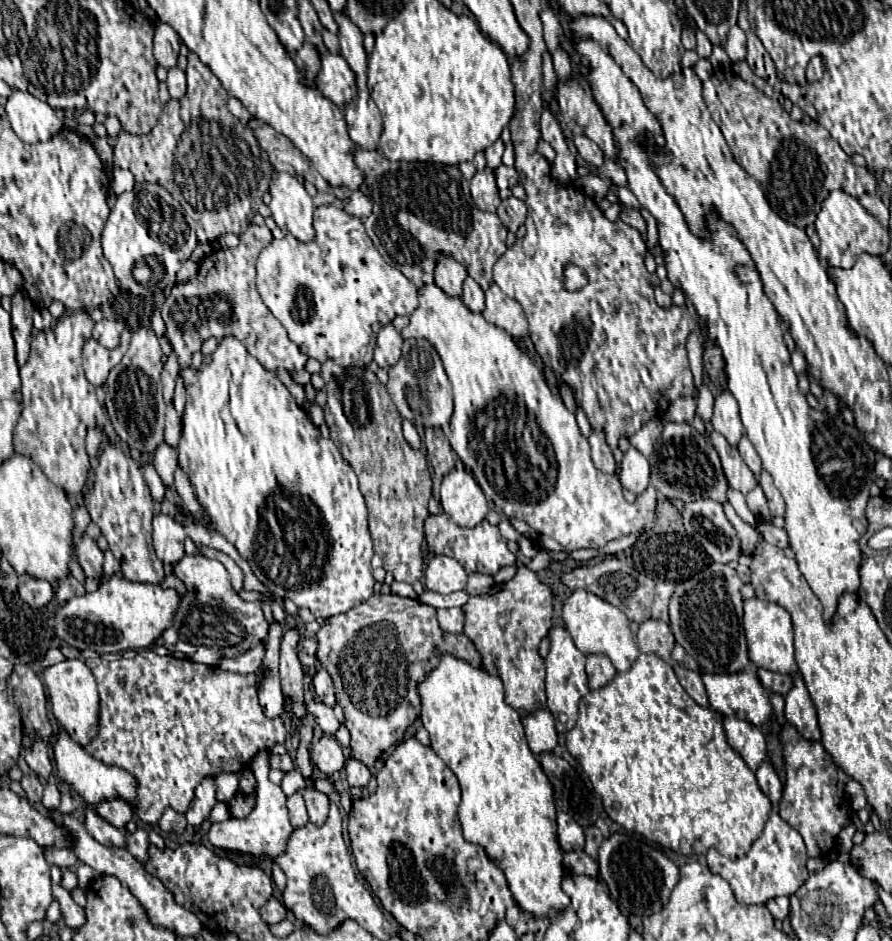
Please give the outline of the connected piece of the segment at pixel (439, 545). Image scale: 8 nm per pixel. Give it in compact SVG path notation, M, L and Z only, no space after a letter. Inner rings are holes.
M445 514L429 516L425 520L425 540L429 544L429 552L445 554L445 556L455 558L469 574L471 572L481 572L481 574L493 576L499 568L509 566L509 564L513 564L517 560L515 554L509 552L507 540L499 534L499 528L491 526L487 520L479 522L473 528L461 528Z

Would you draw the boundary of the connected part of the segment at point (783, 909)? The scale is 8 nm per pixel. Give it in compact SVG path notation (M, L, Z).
M777 896L775 900L767 902L769 912L773 914L775 920L785 920L789 914L789 898L787 896Z

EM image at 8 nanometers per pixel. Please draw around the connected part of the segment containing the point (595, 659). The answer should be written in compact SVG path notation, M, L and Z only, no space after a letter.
M589 654L585 670L587 670L587 676L589 676L589 688L591 690L601 688L603 684L611 682L613 676L617 674L611 660L607 656L603 656L603 654Z

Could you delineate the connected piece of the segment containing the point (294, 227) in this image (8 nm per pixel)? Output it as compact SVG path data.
M273 172L269 186L271 218L283 232L293 234L299 242L313 240L313 200L305 186L287 172Z

